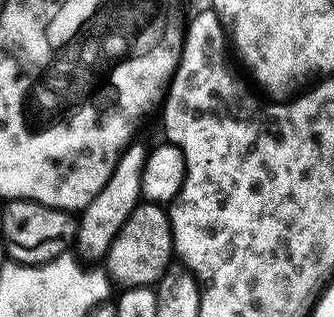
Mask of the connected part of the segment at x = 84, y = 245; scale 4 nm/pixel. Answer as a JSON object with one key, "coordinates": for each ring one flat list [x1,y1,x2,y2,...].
{"coordinates":[[140,143,129,145,117,161,115,171,111,171,111,179,107,179,103,191,87,203,87,207,80,210,77,217,77,240,75,242,75,253,82,257,85,263,104,262,111,243,115,243,115,235,119,235,119,227,127,223,131,211,135,211,137,205,142,204,141,196,141,172,145,162,146,146]]}

